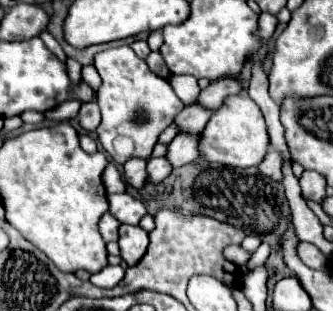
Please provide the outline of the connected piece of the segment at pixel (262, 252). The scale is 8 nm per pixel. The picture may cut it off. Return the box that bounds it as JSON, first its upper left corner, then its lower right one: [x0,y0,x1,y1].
[241,243,270,274]

